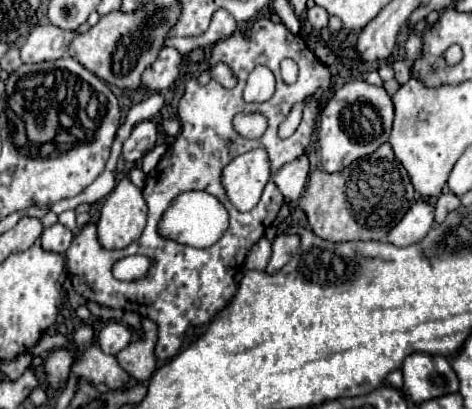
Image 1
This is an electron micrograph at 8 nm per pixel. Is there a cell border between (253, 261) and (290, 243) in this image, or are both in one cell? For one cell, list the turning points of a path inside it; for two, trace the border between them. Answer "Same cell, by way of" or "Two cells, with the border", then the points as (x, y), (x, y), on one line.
Two cells, with the border (265, 270), (267, 268), (267, 265), (269, 264), (272, 255), (272, 241)

